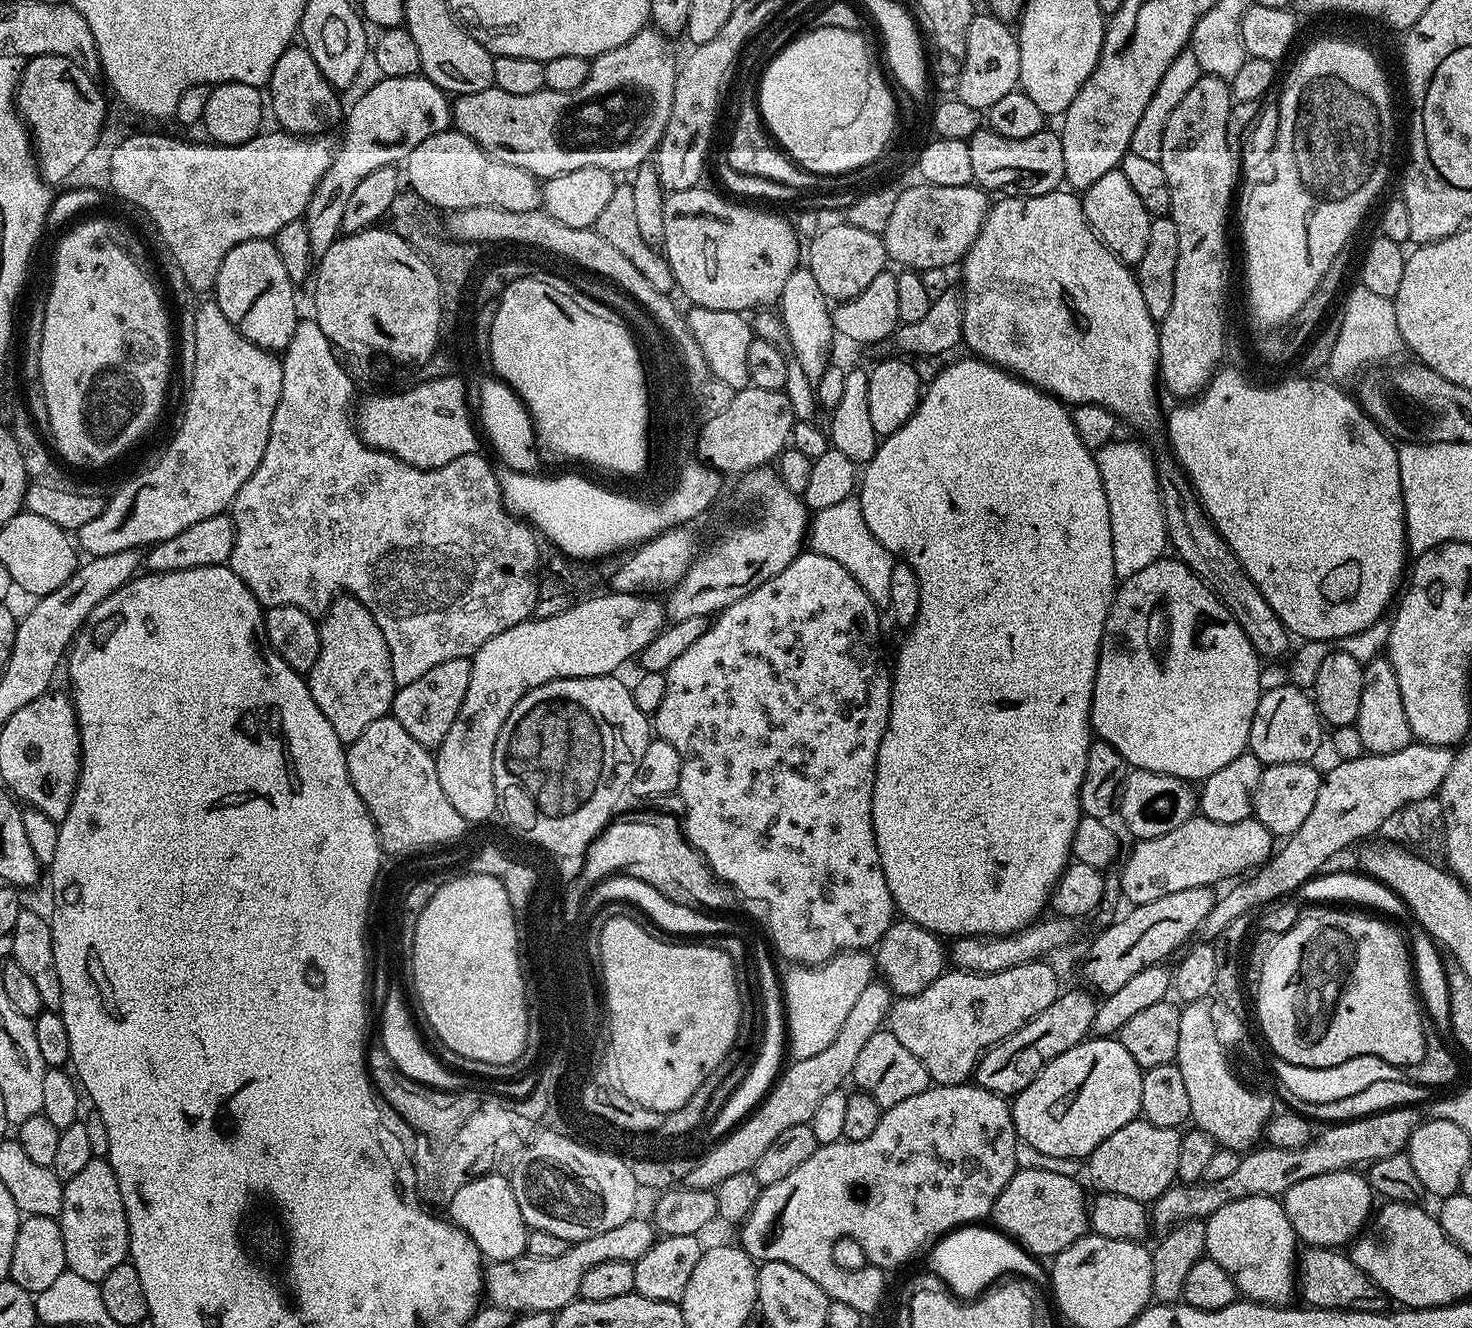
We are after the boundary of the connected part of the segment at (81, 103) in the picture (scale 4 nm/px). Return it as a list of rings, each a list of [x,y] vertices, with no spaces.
[[[34,56],[23,65],[20,85],[16,88],[16,110],[20,119],[30,129],[34,141],[34,159],[41,178],[49,186],[63,185],[66,176],[80,165],[82,158],[90,150],[98,148],[100,135],[104,132],[104,115],[107,114],[108,108],[104,105],[103,94],[100,93],[101,85],[96,85],[92,80],[95,79],[89,72],[82,70],[82,66],[61,56]]]

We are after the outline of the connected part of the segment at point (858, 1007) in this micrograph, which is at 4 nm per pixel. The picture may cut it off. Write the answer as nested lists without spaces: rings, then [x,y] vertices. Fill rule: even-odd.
[[[883,982],[868,984],[866,990],[862,990],[862,994],[858,994],[858,999],[854,1001],[854,1006],[850,1009],[850,1018],[846,1018],[842,1030],[838,1030],[838,1038],[834,1038],[834,1042],[830,1042],[826,1050],[814,1054],[814,1058],[792,1060],[780,1072],[771,1091],[760,1101],[759,1107],[723,1139],[713,1143],[713,1148],[697,1164],[691,1165],[686,1177],[687,1183],[693,1188],[715,1190],[726,1178],[750,1172],[758,1162],[758,1158],[762,1158],[766,1146],[770,1146],[770,1142],[774,1142],[778,1134],[790,1130],[790,1126],[811,1122],[814,1110],[818,1110],[822,1098],[845,1087],[844,1080],[846,1084],[851,1077],[854,1062],[858,1062],[858,1053],[866,1047],[869,1038],[874,1038],[874,1034],[885,1027],[893,1003],[894,993],[887,984]]]

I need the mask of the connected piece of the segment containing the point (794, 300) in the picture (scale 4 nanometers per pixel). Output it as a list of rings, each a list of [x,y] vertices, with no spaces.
[[[800,266],[793,271],[788,279],[786,285],[783,286],[782,294],[778,301],[778,310],[782,319],[782,324],[786,332],[787,345],[791,346],[794,362],[802,367],[806,378],[813,384],[822,378],[822,374],[830,366],[830,352],[832,350],[832,340],[835,341],[835,328],[832,324],[832,313],[830,307],[830,301],[825,296],[821,289],[819,289],[818,282],[815,281],[815,277],[812,271],[808,270],[807,267]]]

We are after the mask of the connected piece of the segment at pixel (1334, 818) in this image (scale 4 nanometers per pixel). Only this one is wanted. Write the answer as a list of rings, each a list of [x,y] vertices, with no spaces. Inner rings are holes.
[[[1413,742],[1402,750],[1381,756],[1365,754],[1353,760],[1336,762],[1329,772],[1323,773],[1318,798],[1306,822],[1302,822],[1302,826],[1283,841],[1284,849],[1281,852],[1279,849],[1257,871],[1260,873],[1217,899],[1206,921],[1207,931],[1220,933],[1239,916],[1247,916],[1254,913],[1255,908],[1260,910],[1267,904],[1282,901],[1283,896],[1300,890],[1307,880],[1316,876],[1331,856],[1338,855],[1351,844],[1359,845],[1375,837],[1372,835],[1379,833],[1387,819],[1400,807],[1419,805],[1420,800],[1428,800],[1431,796],[1433,799],[1439,793],[1446,774],[1450,774],[1453,759],[1452,748]]]

